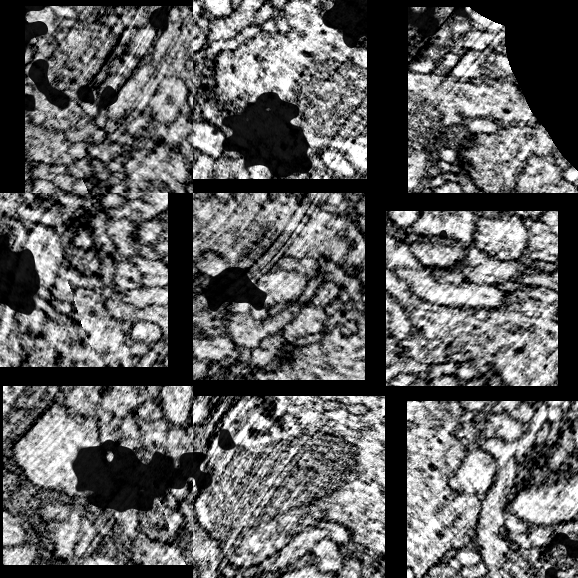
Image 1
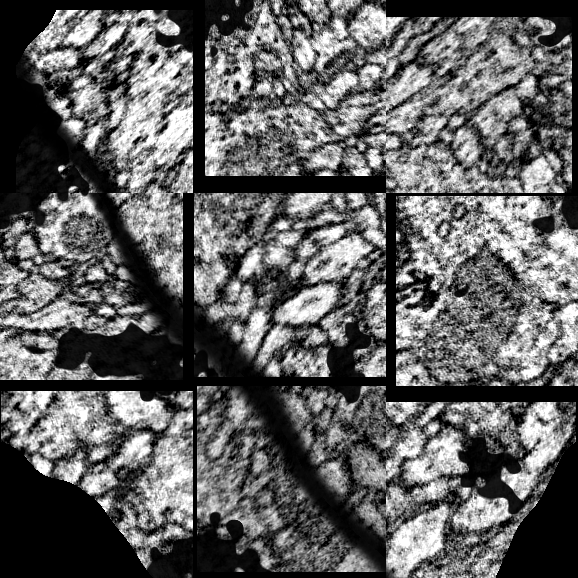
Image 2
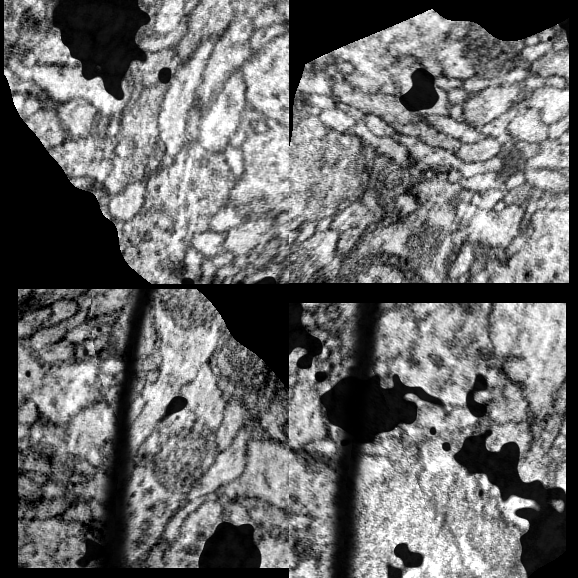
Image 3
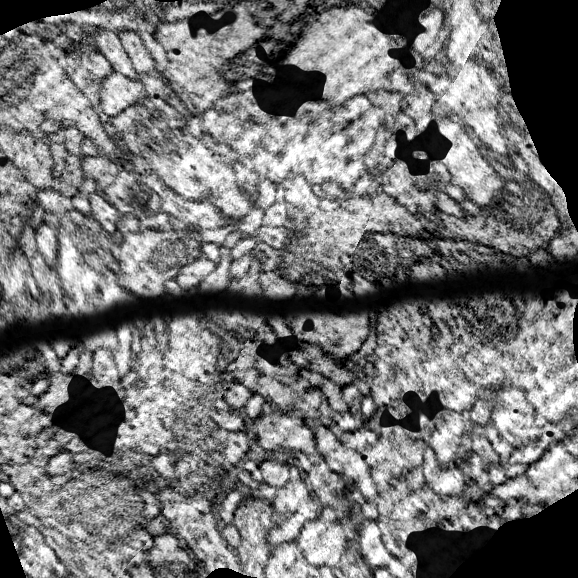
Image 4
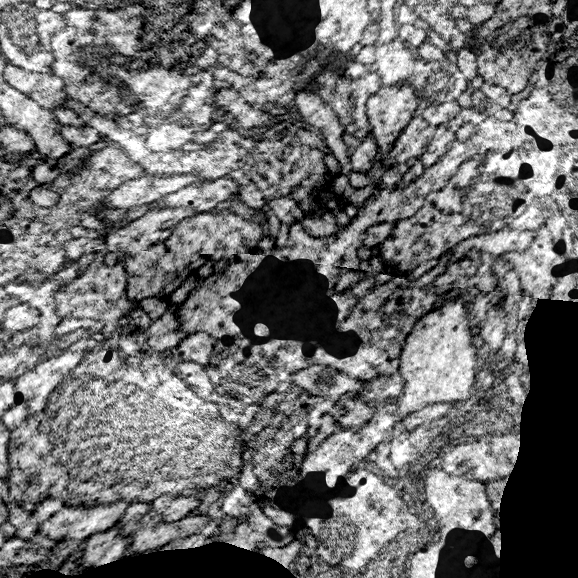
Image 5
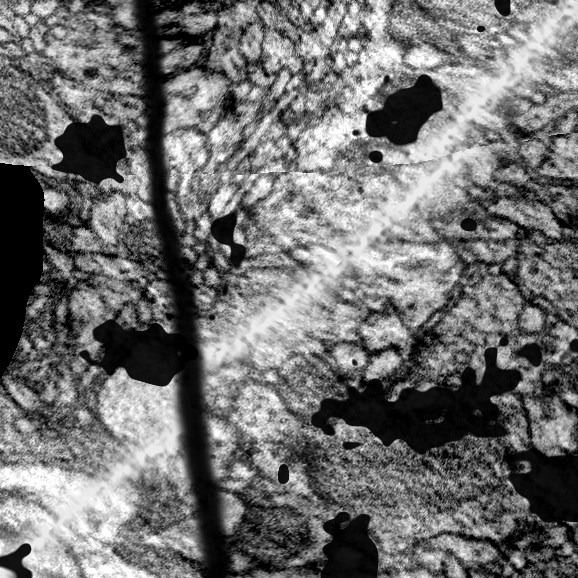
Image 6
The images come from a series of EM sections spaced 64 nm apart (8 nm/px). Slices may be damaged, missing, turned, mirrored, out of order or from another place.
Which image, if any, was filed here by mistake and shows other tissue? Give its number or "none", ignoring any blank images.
none

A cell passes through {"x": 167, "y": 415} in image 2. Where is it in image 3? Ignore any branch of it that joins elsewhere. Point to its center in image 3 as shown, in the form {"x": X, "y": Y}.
{"x": 203, "y": 395}

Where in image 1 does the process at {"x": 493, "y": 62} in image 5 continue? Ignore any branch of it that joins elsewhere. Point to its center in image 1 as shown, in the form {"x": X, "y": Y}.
{"x": 57, "y": 147}

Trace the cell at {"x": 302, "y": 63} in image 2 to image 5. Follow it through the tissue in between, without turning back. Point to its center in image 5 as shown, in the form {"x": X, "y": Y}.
{"x": 78, "y": 137}

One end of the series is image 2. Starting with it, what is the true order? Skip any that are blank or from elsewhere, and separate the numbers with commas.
2, 1, 4, 6, 3, 5

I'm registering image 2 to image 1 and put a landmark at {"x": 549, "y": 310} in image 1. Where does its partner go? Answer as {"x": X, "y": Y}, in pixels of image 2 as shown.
{"x": 452, "y": 39}

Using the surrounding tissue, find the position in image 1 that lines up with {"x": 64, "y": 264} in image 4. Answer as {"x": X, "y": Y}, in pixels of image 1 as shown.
{"x": 125, "y": 88}

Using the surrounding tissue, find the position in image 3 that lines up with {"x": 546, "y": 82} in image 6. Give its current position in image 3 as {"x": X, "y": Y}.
{"x": 46, "y": 31}

